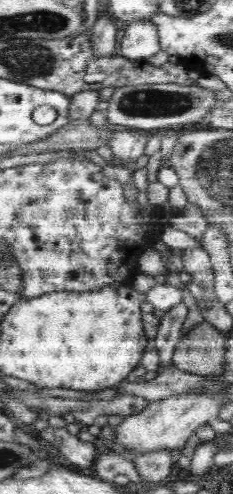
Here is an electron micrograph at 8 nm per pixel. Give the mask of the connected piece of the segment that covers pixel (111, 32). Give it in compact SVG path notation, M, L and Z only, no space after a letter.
M101 17L94 24L89 36L93 55L101 59L117 57L118 48L121 46L120 38L113 21L109 17Z

